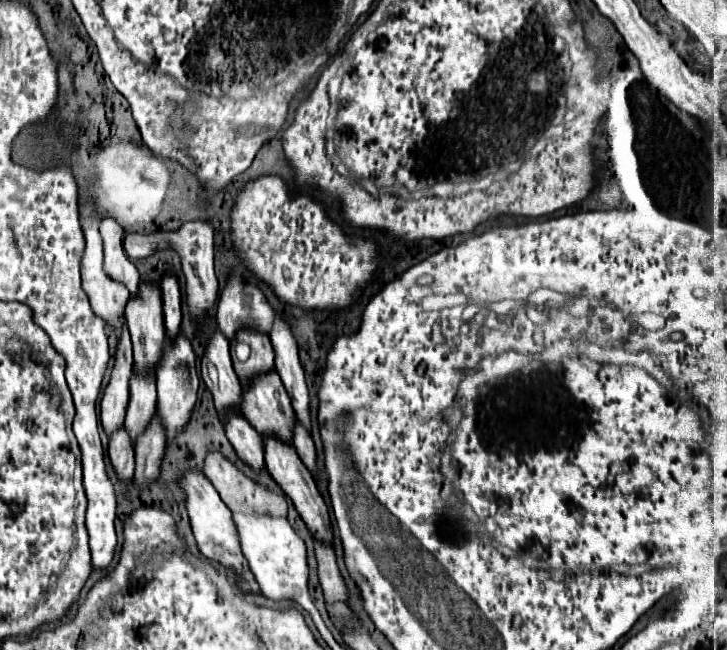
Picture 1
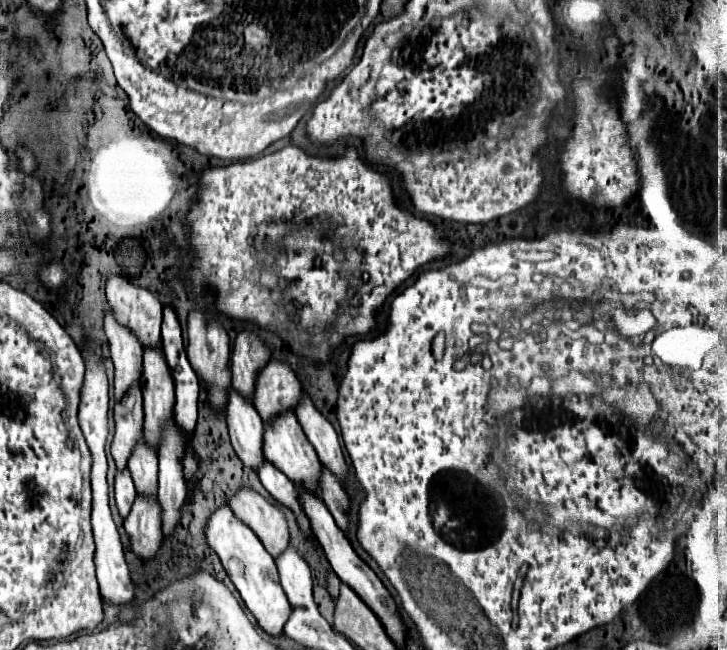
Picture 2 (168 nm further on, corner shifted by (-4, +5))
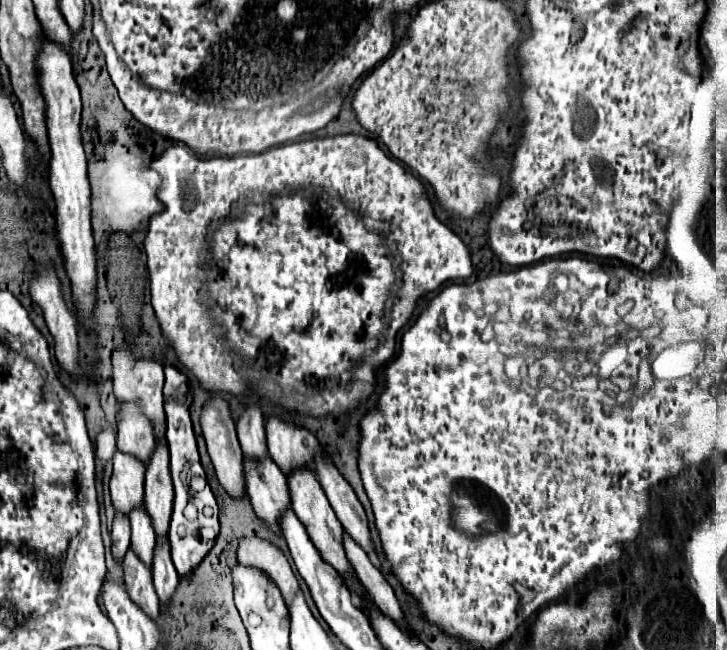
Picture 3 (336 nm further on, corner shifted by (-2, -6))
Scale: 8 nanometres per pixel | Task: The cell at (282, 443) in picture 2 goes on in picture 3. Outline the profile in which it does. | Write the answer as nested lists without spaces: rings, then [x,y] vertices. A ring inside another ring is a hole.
[[[303,468],[303,470],[293,472],[287,480],[289,480],[289,490],[291,490],[293,512],[295,512],[297,518],[303,522],[303,526],[305,526],[305,530],[307,530],[311,542],[313,542],[315,548],[319,550],[323,562],[327,562],[329,566],[333,566],[333,568],[337,570],[337,574],[343,578],[343,582],[345,582],[345,586],[349,588],[349,592],[353,592],[355,596],[359,596],[361,602],[367,602],[367,600],[369,600],[369,594],[367,594],[367,590],[363,588],[361,580],[357,578],[355,568],[351,566],[351,562],[349,562],[347,556],[345,556],[345,548],[343,548],[343,526],[341,526],[341,522],[337,520],[333,508],[329,506],[329,500],[327,500],[327,496],[325,496],[321,484],[317,482],[315,474],[313,474],[311,470],[305,470],[305,468]]]

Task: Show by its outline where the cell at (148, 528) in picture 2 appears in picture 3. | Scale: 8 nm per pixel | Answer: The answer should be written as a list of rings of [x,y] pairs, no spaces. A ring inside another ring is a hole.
[[[129,550],[125,560],[123,560],[123,570],[125,570],[125,588],[127,588],[129,598],[151,620],[157,620],[157,616],[159,616],[159,600],[157,600],[155,588],[151,584],[149,568],[133,554],[133,550]]]

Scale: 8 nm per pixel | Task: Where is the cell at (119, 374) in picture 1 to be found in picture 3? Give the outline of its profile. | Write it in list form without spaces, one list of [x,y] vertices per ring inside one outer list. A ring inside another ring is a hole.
[[[115,452],[113,456],[113,476],[111,476],[111,502],[115,512],[129,516],[135,508],[143,504],[143,482],[145,466],[139,464],[133,456]]]

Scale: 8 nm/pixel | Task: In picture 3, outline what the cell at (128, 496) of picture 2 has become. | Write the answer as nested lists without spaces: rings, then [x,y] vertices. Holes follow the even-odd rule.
[[[115,516],[115,522],[113,522],[113,528],[111,528],[111,540],[113,540],[113,546],[111,546],[111,554],[115,558],[117,564],[123,562],[127,550],[129,550],[129,540],[131,538],[131,528],[129,528],[129,518],[127,516]]]

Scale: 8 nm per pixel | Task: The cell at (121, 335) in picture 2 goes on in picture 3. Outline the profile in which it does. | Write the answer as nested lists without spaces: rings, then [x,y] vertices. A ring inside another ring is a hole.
[[[121,404],[121,412],[123,416],[119,416],[117,424],[117,450],[135,456],[147,466],[155,452],[151,428],[147,428],[147,420],[139,416],[139,408],[135,408],[135,404]]]

